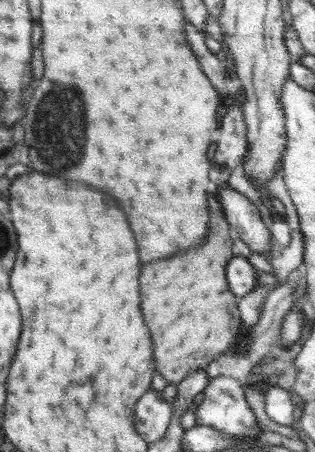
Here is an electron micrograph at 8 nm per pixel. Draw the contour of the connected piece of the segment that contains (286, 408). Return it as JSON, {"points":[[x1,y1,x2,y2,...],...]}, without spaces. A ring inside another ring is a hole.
{"points":[[276,385,264,389,265,411,276,424,291,426,294,421,294,405,296,400,291,392]]}

